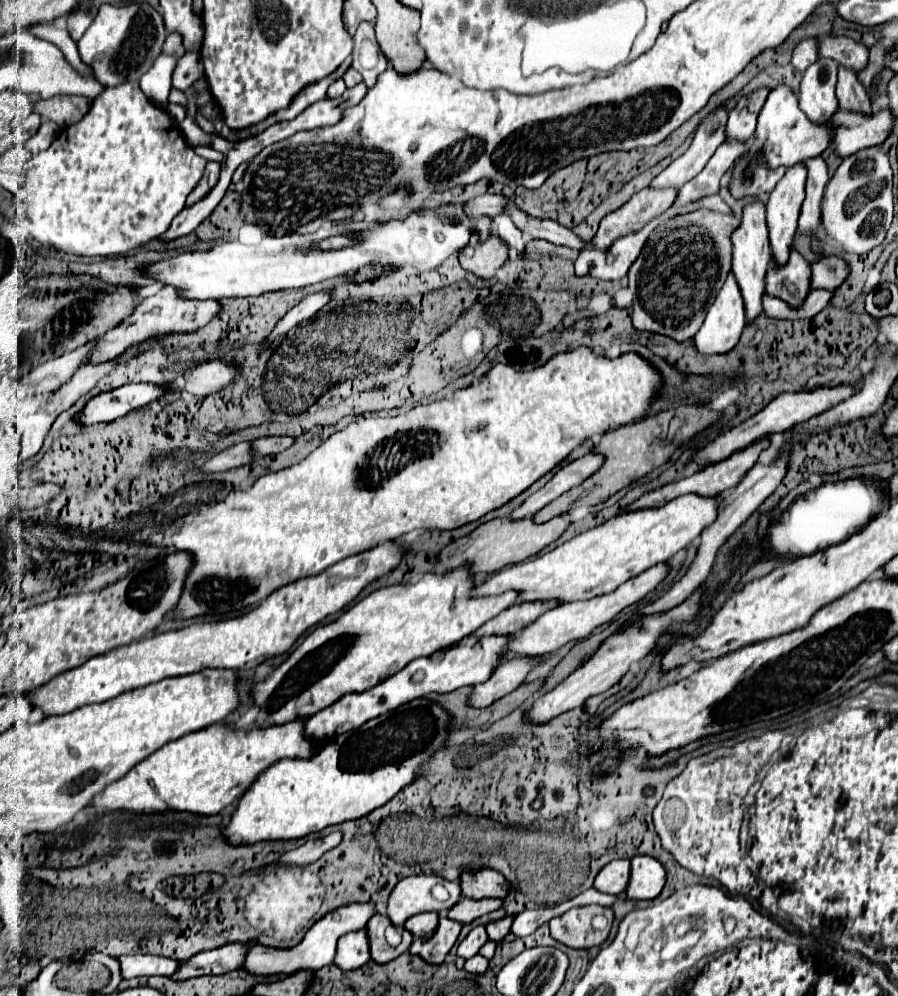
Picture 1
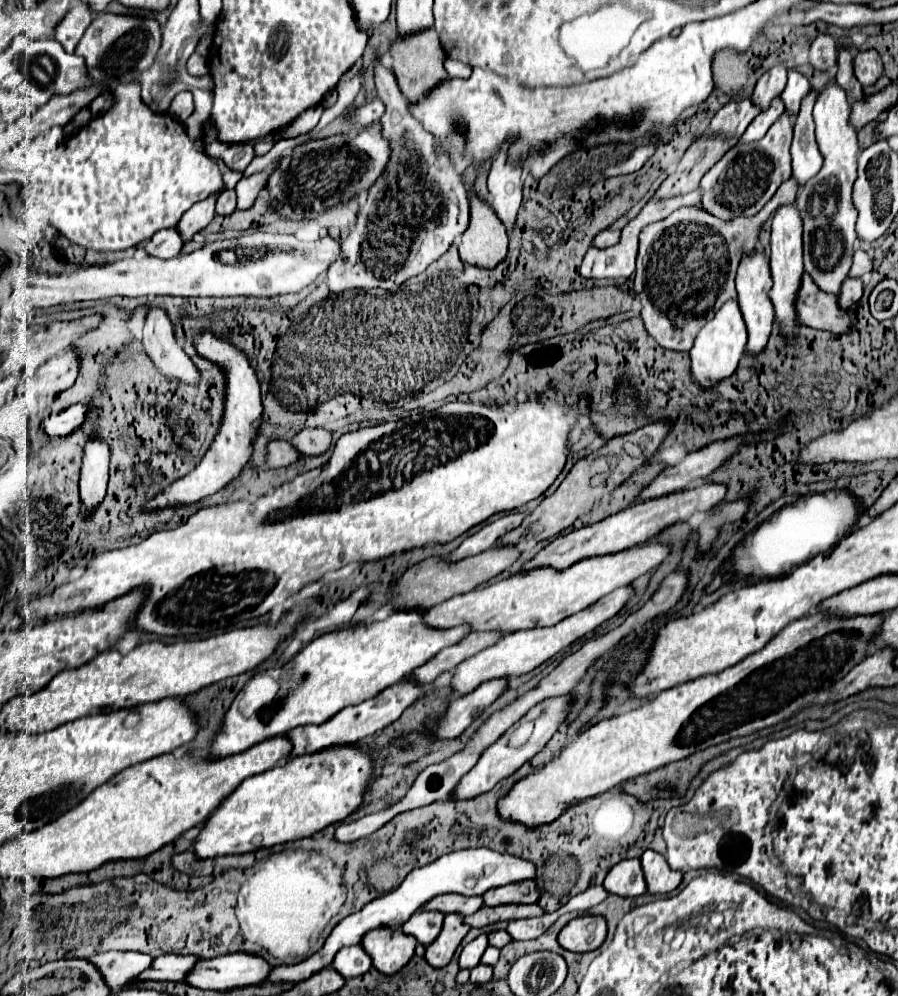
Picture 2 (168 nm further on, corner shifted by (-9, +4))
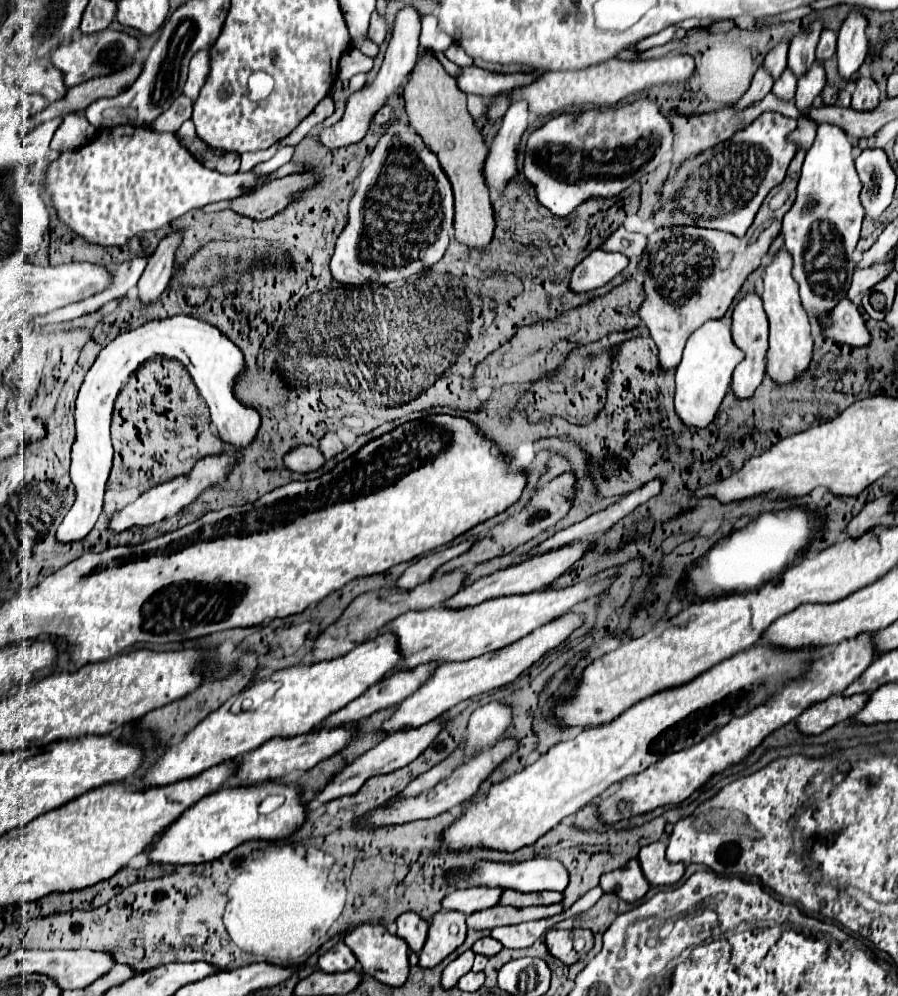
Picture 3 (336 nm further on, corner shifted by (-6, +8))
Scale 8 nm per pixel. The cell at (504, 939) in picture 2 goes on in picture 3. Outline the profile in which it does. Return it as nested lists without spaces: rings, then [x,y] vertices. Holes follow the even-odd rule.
[[[491,936],[479,938],[479,940],[473,944],[473,952],[475,952],[475,954],[485,954],[485,956],[493,956],[493,954],[497,954],[501,948],[503,948],[503,944],[501,944],[501,942],[495,942]]]

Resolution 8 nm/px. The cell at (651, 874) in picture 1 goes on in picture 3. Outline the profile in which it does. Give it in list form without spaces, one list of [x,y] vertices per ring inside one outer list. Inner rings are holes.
[[[655,842],[639,852],[641,870],[651,886],[671,886],[677,884],[685,872],[683,864],[671,864],[665,860],[665,844]]]

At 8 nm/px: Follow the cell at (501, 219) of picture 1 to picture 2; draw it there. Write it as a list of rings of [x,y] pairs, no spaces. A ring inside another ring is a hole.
[[[512,138],[500,146],[500,154],[492,160],[492,168],[488,172],[488,192],[492,198],[498,198],[492,202],[492,208],[508,228],[512,230],[516,222],[516,214],[520,208],[522,198],[522,168],[508,162],[508,146],[512,144]]]

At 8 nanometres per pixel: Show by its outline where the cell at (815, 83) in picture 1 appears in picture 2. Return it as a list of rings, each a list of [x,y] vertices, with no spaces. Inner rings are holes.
[[[832,82],[820,92],[814,104],[816,142],[824,158],[822,170],[812,182],[800,188],[796,198],[802,226],[804,226],[804,270],[826,294],[838,296],[844,278],[852,266],[854,240],[856,240],[856,218],[858,210],[852,202],[852,186],[856,182],[856,156],[858,140],[856,130],[850,124],[850,104],[844,90]]]

